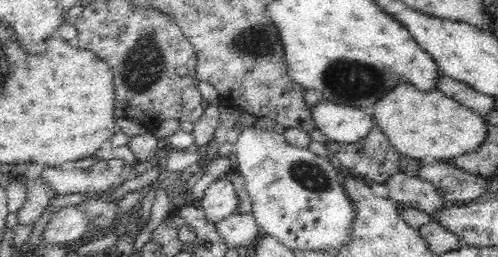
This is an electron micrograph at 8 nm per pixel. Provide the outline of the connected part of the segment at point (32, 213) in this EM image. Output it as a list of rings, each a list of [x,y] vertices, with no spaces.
[[[39,177],[28,179],[28,183],[25,185],[26,190],[28,190],[28,197],[17,211],[17,225],[34,224],[44,213],[50,200],[57,196],[55,189],[52,191],[52,188],[41,181]]]

